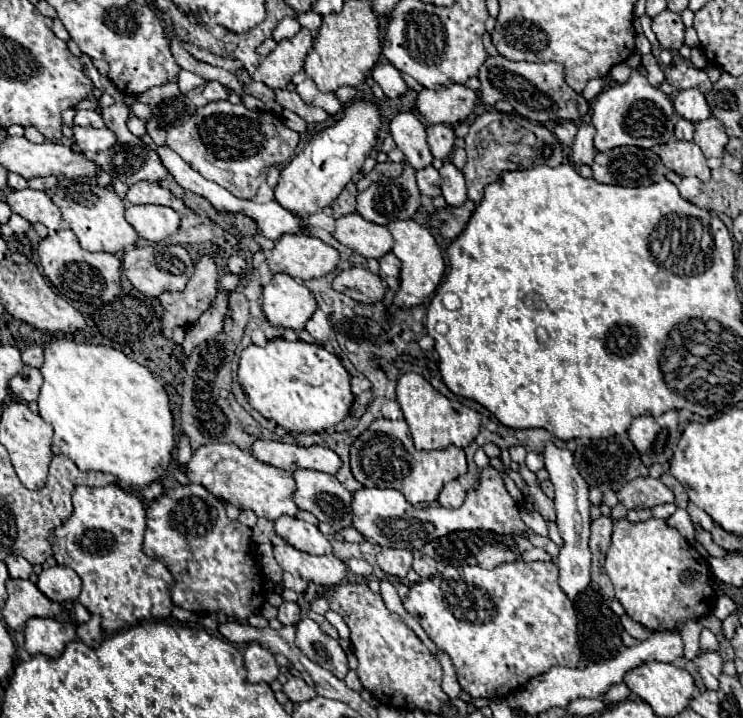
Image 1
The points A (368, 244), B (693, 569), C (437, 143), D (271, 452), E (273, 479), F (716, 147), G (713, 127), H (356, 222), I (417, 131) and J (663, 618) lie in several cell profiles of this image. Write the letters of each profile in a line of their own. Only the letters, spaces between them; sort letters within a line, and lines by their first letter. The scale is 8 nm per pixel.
A H
B J
C
D
E
F G
I

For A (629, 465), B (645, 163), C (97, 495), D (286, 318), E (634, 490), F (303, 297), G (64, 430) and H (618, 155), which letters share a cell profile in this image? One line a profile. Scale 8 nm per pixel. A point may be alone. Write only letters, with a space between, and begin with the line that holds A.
A
B H
C
D F
E
G

